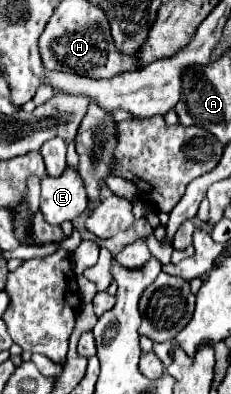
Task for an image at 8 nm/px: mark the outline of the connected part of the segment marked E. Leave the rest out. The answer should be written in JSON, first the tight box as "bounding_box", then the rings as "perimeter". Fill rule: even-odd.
{"bounding_box":[40,167,88,225],"perimeter":[[[66,167],[62,177],[44,177],[40,211],[50,225],[76,219],[88,207],[88,195],[84,181],[74,167]]]}

